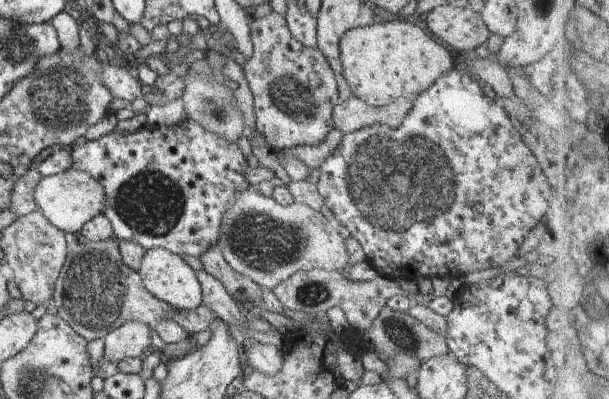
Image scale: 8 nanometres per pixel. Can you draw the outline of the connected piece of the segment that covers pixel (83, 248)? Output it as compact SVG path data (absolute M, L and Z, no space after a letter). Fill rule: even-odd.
M66 233L67 257L60 278L53 292L52 305L57 306L60 315L82 338L102 339L111 330L128 321L144 322L148 326L158 321L176 321L193 337L206 330L217 318L216 313L202 301L194 310L180 310L154 296L142 282L139 271L124 264L117 240L91 241L82 233Z

